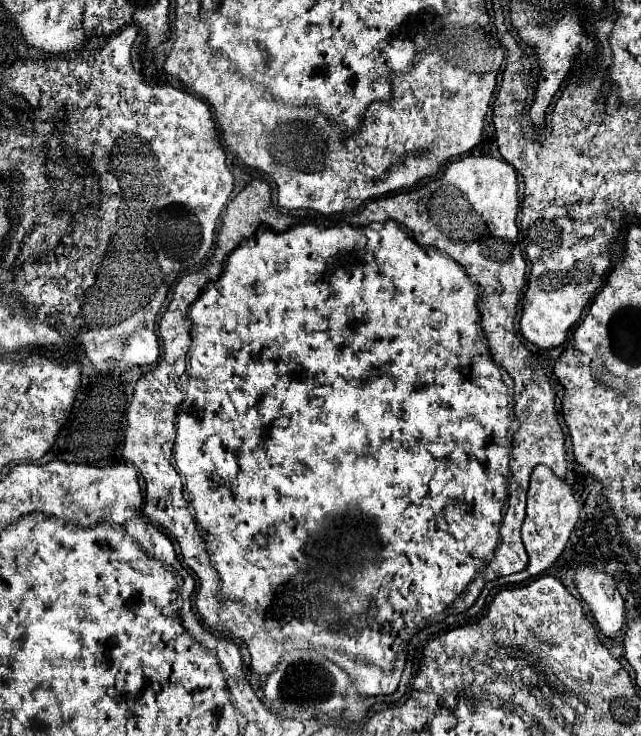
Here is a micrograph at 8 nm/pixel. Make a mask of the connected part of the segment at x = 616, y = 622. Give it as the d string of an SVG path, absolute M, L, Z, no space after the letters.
M583 565L575 571L573 583L581 599L589 605L589 611L595 617L599 629L607 637L615 637L625 623L625 607L613 577L605 571Z

